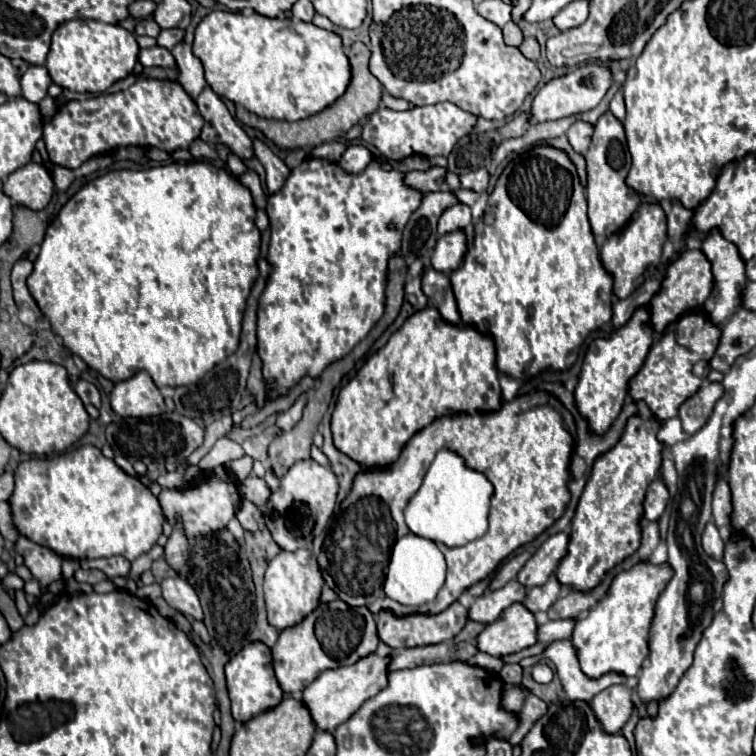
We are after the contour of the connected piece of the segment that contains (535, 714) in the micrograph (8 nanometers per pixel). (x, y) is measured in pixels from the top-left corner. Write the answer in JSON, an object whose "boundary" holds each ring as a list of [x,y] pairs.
{"boundary":[[[530,694],[530,696],[526,698],[520,714],[518,714],[520,726],[518,726],[518,730],[510,736],[510,744],[512,744],[512,746],[518,746],[520,740],[526,736],[526,732],[532,728],[532,724],[534,724],[540,716],[544,716],[544,714],[546,714],[546,704],[544,704],[540,698],[536,698],[534,694]]]}

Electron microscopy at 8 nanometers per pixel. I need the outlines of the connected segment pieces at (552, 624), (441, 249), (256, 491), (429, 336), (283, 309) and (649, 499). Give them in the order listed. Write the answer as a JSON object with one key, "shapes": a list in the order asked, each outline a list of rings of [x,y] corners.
{"shapes":[[[[550,620],[548,624],[538,628],[538,640],[540,642],[554,642],[572,638],[572,628],[576,620]]],[[[456,230],[456,232],[450,232],[448,236],[438,238],[438,244],[436,244],[434,254],[432,254],[434,270],[450,274],[452,270],[456,270],[460,266],[464,252],[466,252],[464,230]]],[[[250,476],[246,480],[242,480],[242,494],[244,498],[248,498],[250,502],[254,502],[258,508],[262,508],[266,502],[268,502],[268,496],[270,496],[270,490],[268,486],[264,484],[262,478],[258,476]]],[[[432,306],[414,312],[406,318],[384,348],[372,354],[354,378],[338,392],[336,408],[332,412],[334,446],[348,454],[358,464],[372,468],[396,462],[404,444],[432,420],[452,416],[456,412],[490,412],[502,406],[496,370],[496,350],[492,336],[482,334],[472,326],[448,324]]],[[[306,158],[298,168],[292,170],[290,178],[286,180],[286,184],[282,186],[282,190],[278,194],[272,194],[268,198],[268,216],[270,216],[270,248],[268,248],[268,262],[272,264],[272,274],[268,278],[268,284],[260,296],[258,302],[258,354],[264,362],[264,380],[268,382],[272,394],[270,398],[276,398],[278,394],[288,392],[302,376],[310,374],[312,378],[318,378],[322,374],[322,370],[334,362],[344,358],[346,354],[350,354],[350,350],[362,340],[366,338],[366,334],[372,330],[372,326],[380,320],[380,316],[384,314],[384,304],[386,304],[386,268],[388,268],[388,260],[394,252],[400,250],[400,240],[402,240],[402,228],[406,226],[408,218],[412,216],[412,212],[420,206],[422,200],[422,192],[408,188],[404,182],[404,174],[398,170],[390,170],[386,172],[384,168],[380,168],[378,162],[370,162],[366,166],[364,172],[360,174],[348,174],[344,172],[338,164],[328,162],[328,160],[316,160],[316,158]]],[[[656,478],[646,492],[646,500],[644,500],[644,518],[646,520],[658,520],[660,514],[664,512],[666,504],[668,504],[668,488],[664,484],[662,478]]]]}

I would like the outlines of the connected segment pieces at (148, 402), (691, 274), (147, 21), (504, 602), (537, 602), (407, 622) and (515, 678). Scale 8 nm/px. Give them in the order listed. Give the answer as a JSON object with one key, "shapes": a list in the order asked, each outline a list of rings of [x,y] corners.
{"shapes":[[[[138,372],[132,378],[118,382],[110,394],[112,410],[120,416],[158,416],[166,410],[164,398],[148,372]]],[[[686,250],[668,266],[660,292],[650,300],[650,324],[658,334],[662,334],[670,322],[678,320],[688,312],[700,310],[704,302],[710,298],[710,294],[712,294],[712,266],[708,264],[708,258],[700,250]]],[[[144,18],[144,20],[140,20],[138,22],[138,26],[136,26],[136,34],[146,34],[146,36],[158,36],[160,34],[160,26],[156,24],[156,20],[152,20],[152,18]]],[[[510,580],[506,586],[498,590],[488,590],[478,596],[468,608],[468,620],[480,624],[492,624],[502,610],[512,606],[514,602],[522,602],[526,596],[526,588],[520,586],[518,580]]],[[[552,574],[546,584],[528,590],[528,596],[526,596],[526,600],[524,600],[524,606],[526,606],[530,612],[548,610],[548,608],[556,602],[558,592],[560,592],[560,582],[558,582],[556,574]]],[[[456,602],[450,604],[444,612],[440,614],[408,614],[408,616],[392,616],[392,612],[378,612],[376,614],[376,624],[378,624],[378,636],[384,644],[388,644],[392,650],[398,648],[414,648],[414,646],[424,646],[424,644],[438,644],[444,640],[452,640],[466,624],[466,608]]],[[[506,664],[500,671],[500,676],[505,683],[520,684],[523,668],[519,664]]]]}

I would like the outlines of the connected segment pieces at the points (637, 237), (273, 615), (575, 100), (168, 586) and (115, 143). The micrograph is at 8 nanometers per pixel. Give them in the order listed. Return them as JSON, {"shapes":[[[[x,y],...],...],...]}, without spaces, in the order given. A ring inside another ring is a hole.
{"shapes":[[[[642,204],[634,212],[626,228],[622,228],[620,232],[612,234],[606,240],[606,244],[600,248],[600,258],[606,270],[614,276],[614,294],[618,298],[628,298],[644,282],[646,268],[650,268],[652,272],[654,266],[660,264],[664,242],[666,242],[666,214],[660,208],[660,204]]],[[[282,550],[278,556],[270,560],[266,578],[264,578],[268,622],[278,630],[300,624],[300,620],[304,620],[318,606],[322,586],[324,586],[324,578],[310,550],[296,550],[296,552]]],[[[600,62],[580,66],[578,70],[566,74],[566,76],[554,78],[544,88],[540,88],[538,94],[534,96],[532,106],[530,106],[528,124],[538,124],[538,122],[546,122],[546,120],[558,120],[558,118],[566,118],[566,116],[572,116],[572,114],[592,110],[602,100],[602,96],[610,88],[610,84],[612,84],[610,70],[606,66],[602,66]]],[[[164,578],[162,580],[162,596],[164,600],[180,610],[186,616],[192,616],[194,620],[202,620],[202,608],[198,602],[198,594],[192,590],[192,586],[188,582],[184,582],[182,578]]],[[[142,78],[122,92],[96,96],[82,102],[66,102],[60,106],[56,116],[44,124],[44,142],[52,164],[74,170],[92,156],[124,146],[154,146],[166,152],[188,150],[198,138],[202,124],[204,120],[194,100],[176,80]]]]}

